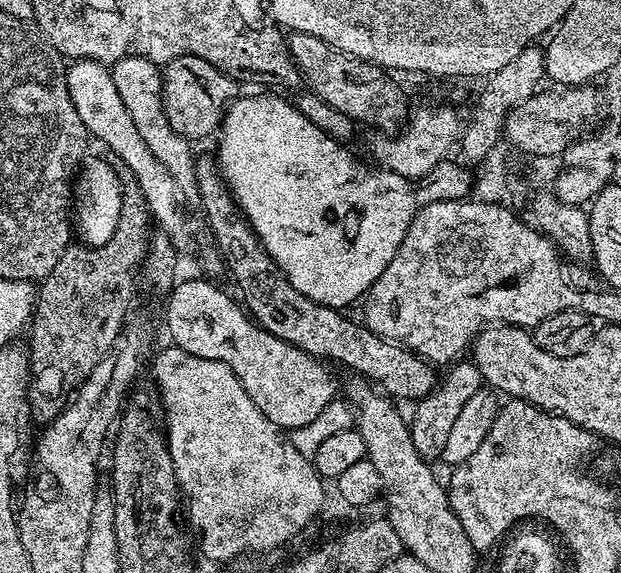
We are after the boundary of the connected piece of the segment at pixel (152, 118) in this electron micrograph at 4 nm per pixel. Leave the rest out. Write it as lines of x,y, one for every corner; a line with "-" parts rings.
126,56
122,60
111,63
114,88
118,88
118,96
122,96
122,104
126,104
126,112
134,120
138,133
150,148
154,160
170,172
176,182
176,189
185,199
197,197
196,192
196,161
194,159
193,143
178,136
174,128
170,128
170,120
166,120
166,108
162,104
162,70
157,63
146,60
142,56

